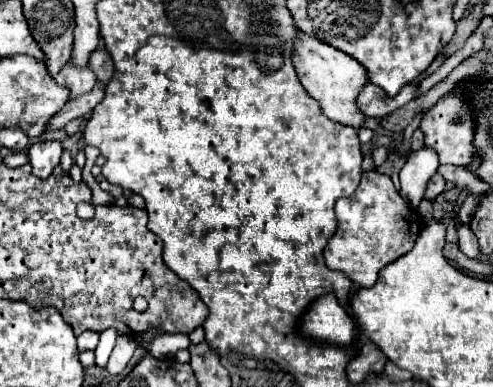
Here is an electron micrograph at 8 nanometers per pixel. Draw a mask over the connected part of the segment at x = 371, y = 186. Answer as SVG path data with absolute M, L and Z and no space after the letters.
M376 170L364 172L356 192L336 202L336 218L338 228L324 248L326 266L330 270L344 272L360 288L374 286L378 272L386 264L410 252L422 230L420 216L416 210L410 210L406 202L402 202L390 176L384 176Z

